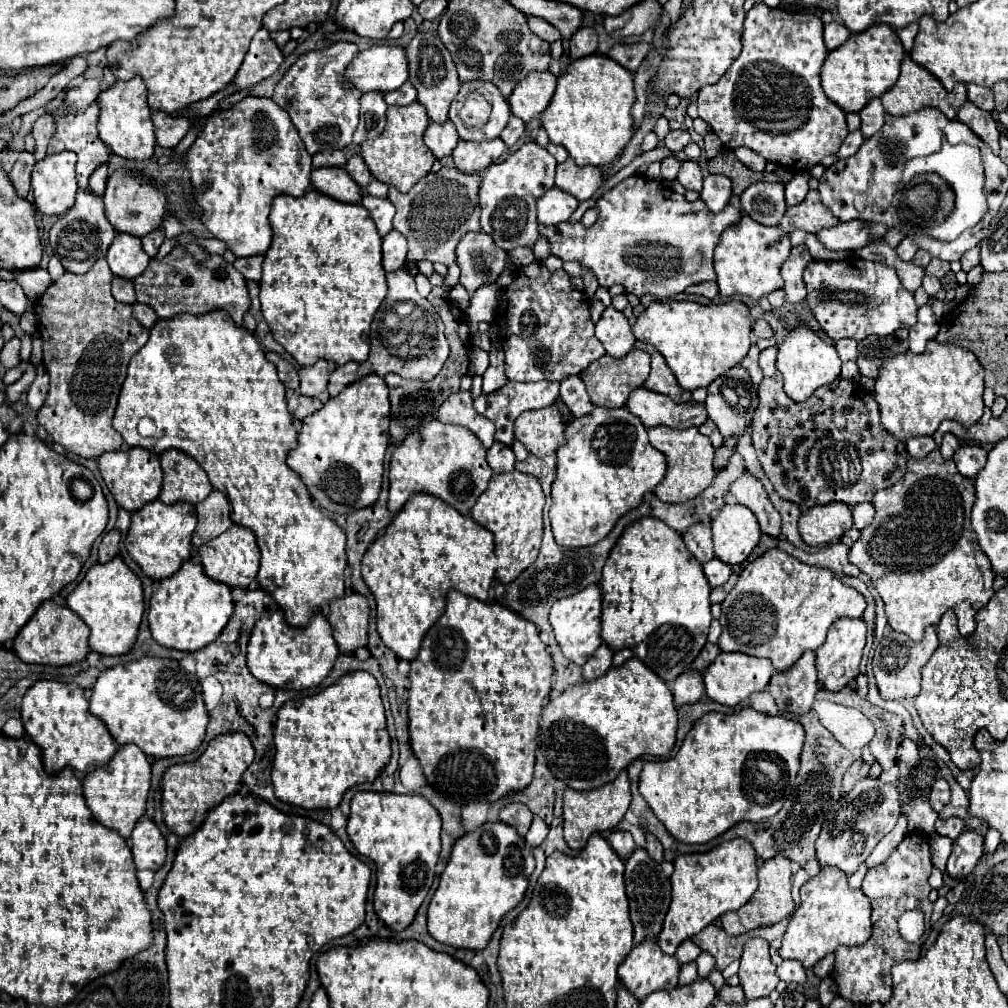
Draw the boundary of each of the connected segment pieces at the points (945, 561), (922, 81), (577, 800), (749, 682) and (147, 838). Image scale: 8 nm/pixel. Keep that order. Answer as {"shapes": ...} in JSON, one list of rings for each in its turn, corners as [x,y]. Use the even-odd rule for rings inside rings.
{"shapes":[[[[932,451],[924,459],[908,461],[906,475],[888,489],[882,489],[874,495],[872,505],[876,507],[874,521],[862,529],[860,539],[850,549],[850,563],[860,571],[870,575],[872,585],[886,605],[886,617],[894,631],[906,633],[912,641],[920,641],[928,625],[936,625],[946,609],[954,609],[958,617],[958,631],[962,637],[974,633],[974,615],[992,599],[994,573],[980,551],[974,531],[970,525],[970,509],[974,503],[974,485],[970,479],[964,479],[954,461],[944,461],[940,451]],[[924,543],[932,543],[932,553],[920,553]]],[[[906,55],[902,59],[902,69],[900,69],[900,77],[898,77],[896,85],[892,89],[888,89],[880,99],[882,99],[884,109],[890,115],[906,115],[906,113],[914,113],[914,111],[918,111],[922,107],[936,107],[948,119],[954,119],[968,97],[966,97],[966,85],[964,83],[958,83],[954,87],[954,91],[946,91],[924,67],[920,67],[916,61],[912,61],[910,55]]],[[[626,769],[620,771],[620,775],[614,781],[610,781],[598,789],[592,789],[592,791],[566,789],[562,817],[564,817],[564,839],[570,845],[570,849],[580,851],[592,833],[602,833],[602,831],[614,829],[624,819],[624,813],[628,811],[630,801],[632,801],[632,797],[630,797],[630,781],[628,781]]],[[[720,653],[704,671],[704,685],[706,685],[706,695],[710,699],[714,699],[716,703],[728,705],[728,707],[736,707],[738,703],[742,703],[744,699],[748,699],[752,693],[764,691],[770,677],[776,673],[776,669],[772,667],[770,659],[764,657],[752,657],[752,655],[744,655],[744,653]]],[[[144,815],[140,823],[136,823],[136,831],[130,837],[132,843],[132,857],[136,869],[152,869],[158,871],[166,859],[166,841],[160,829],[154,825],[152,819]]]]}

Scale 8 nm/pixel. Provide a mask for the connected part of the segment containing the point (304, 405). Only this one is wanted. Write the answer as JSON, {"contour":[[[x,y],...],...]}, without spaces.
{"contour":[[[298,395],[298,407],[296,407],[296,411],[294,411],[294,417],[296,419],[304,419],[304,417],[308,417],[310,413],[314,413],[314,411],[318,411],[322,407],[322,401],[320,399],[316,399],[316,397],[306,397],[306,395]]]}

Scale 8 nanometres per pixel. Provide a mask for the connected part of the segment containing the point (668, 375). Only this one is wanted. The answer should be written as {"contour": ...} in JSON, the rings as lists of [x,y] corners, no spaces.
{"contour":[[[636,341],[634,347],[650,353],[650,357],[652,357],[652,371],[650,371],[650,377],[646,379],[646,383],[644,383],[646,389],[650,389],[654,393],[668,395],[676,403],[686,403],[686,401],[692,399],[692,393],[684,391],[676,383],[676,377],[674,377],[672,369],[664,363],[664,357],[660,355],[660,351],[654,351],[654,347],[650,347],[648,343],[640,343],[640,341]]]}

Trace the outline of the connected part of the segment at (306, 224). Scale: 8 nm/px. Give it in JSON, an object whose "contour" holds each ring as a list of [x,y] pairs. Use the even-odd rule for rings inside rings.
{"contour":[[[316,189],[302,197],[276,195],[272,199],[272,245],[264,255],[260,279],[262,315],[274,339],[300,363],[314,365],[318,359],[344,365],[368,357],[368,331],[376,309],[386,297],[386,273],[382,269],[382,237],[370,213],[362,205],[340,203]]]}

